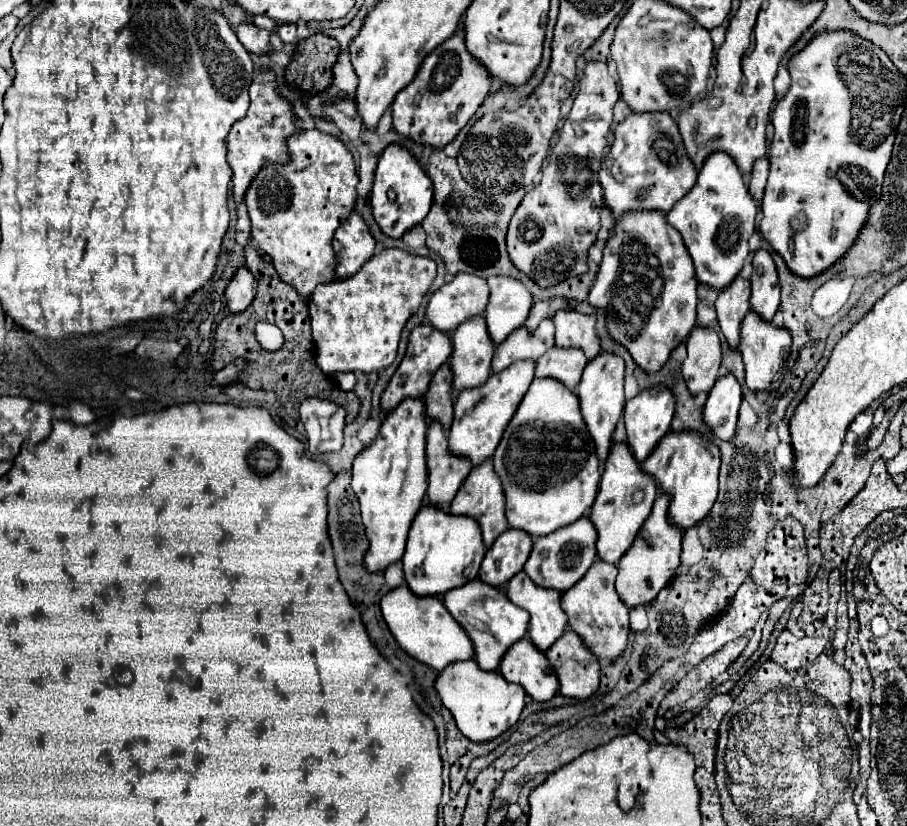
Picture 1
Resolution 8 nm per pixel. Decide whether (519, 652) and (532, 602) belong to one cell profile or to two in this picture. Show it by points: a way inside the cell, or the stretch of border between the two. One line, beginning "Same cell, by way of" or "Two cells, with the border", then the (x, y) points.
Two cells, with the border (528, 635), (528, 637), (531, 638), (531, 640), (533, 641), (533, 644), (535, 644), (535, 646), (539, 648), (540, 651), (545, 651)

